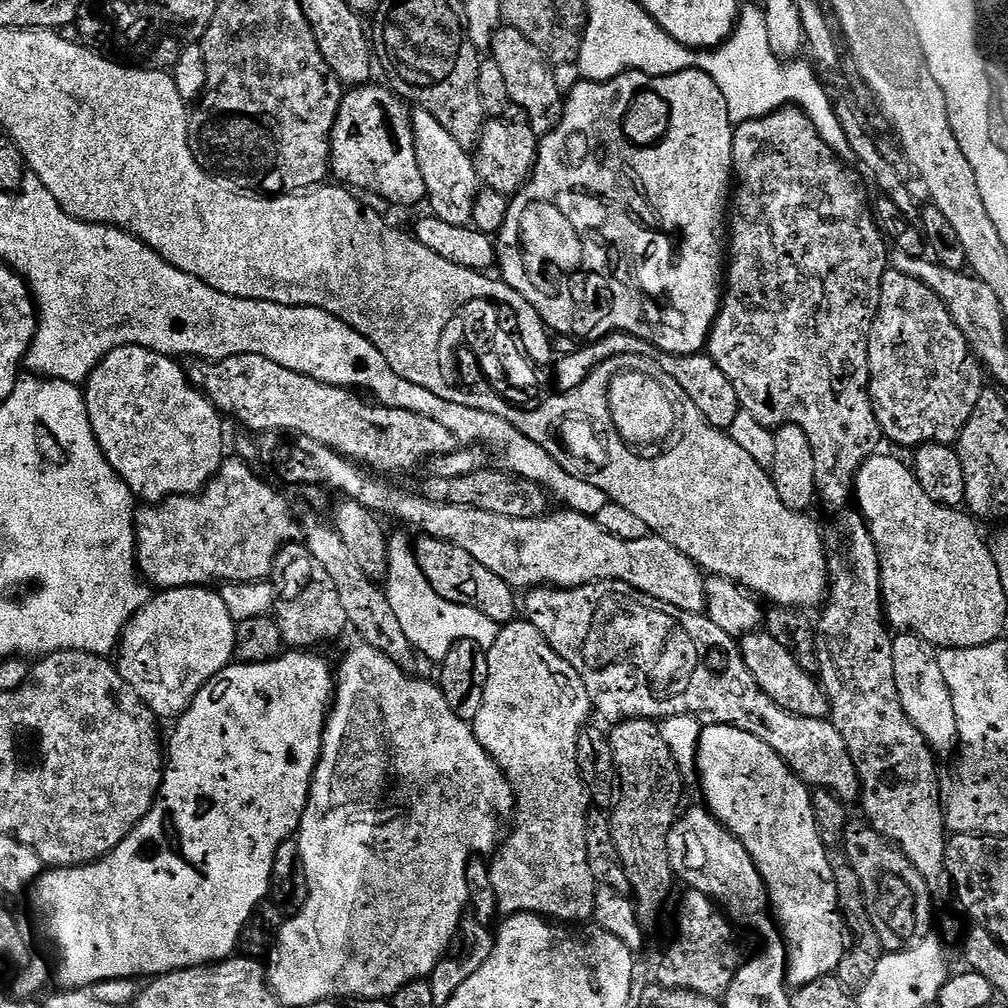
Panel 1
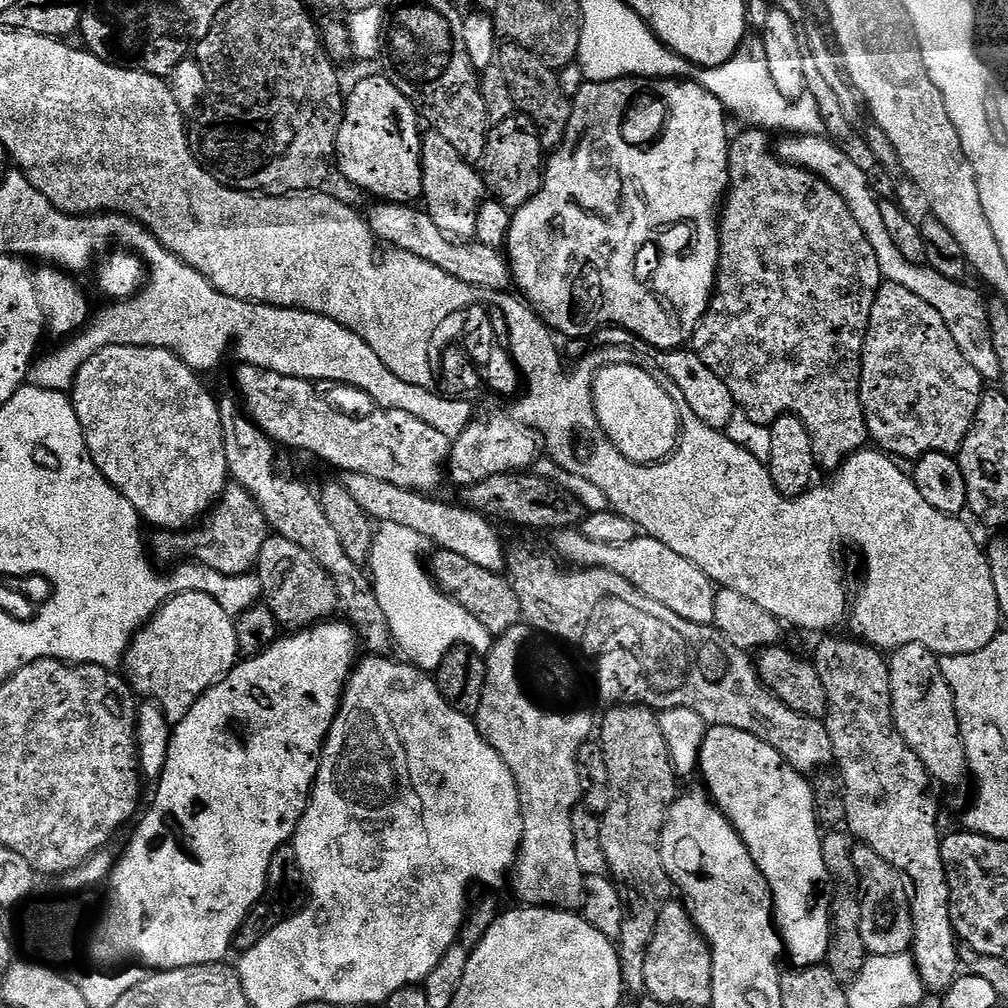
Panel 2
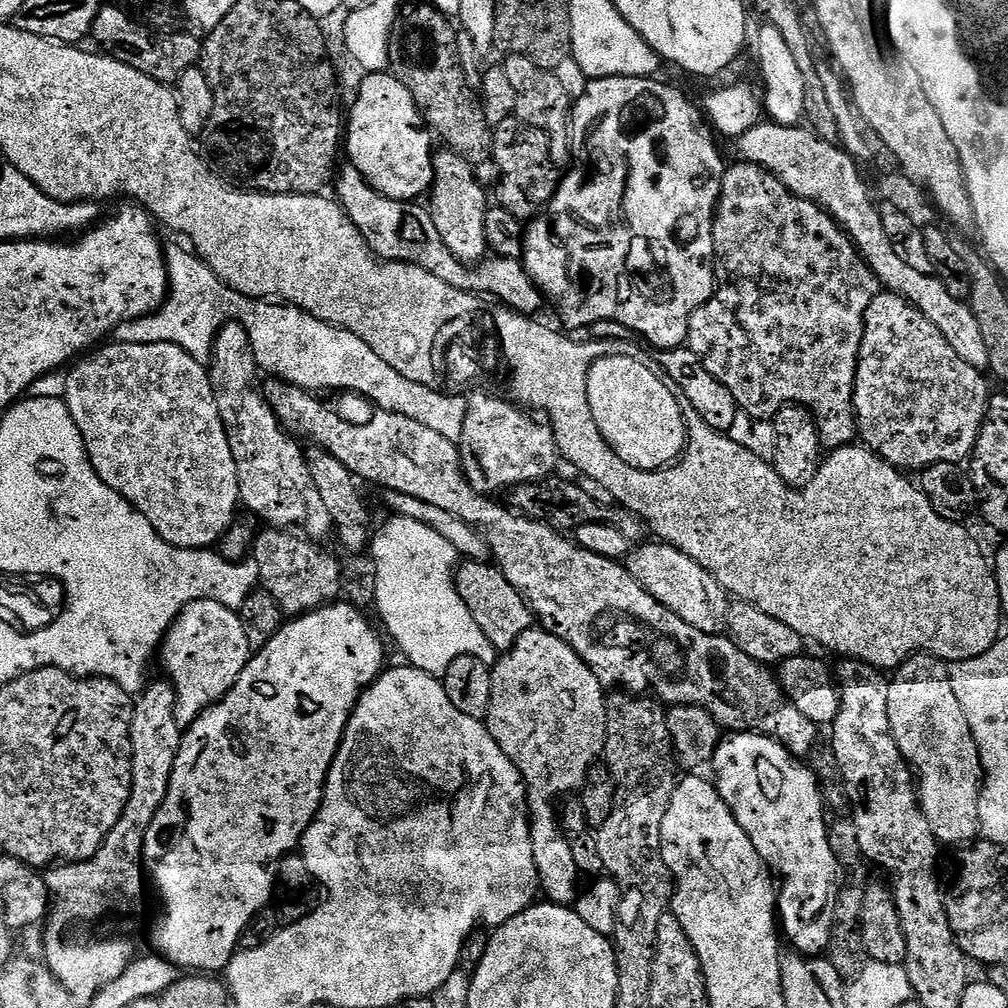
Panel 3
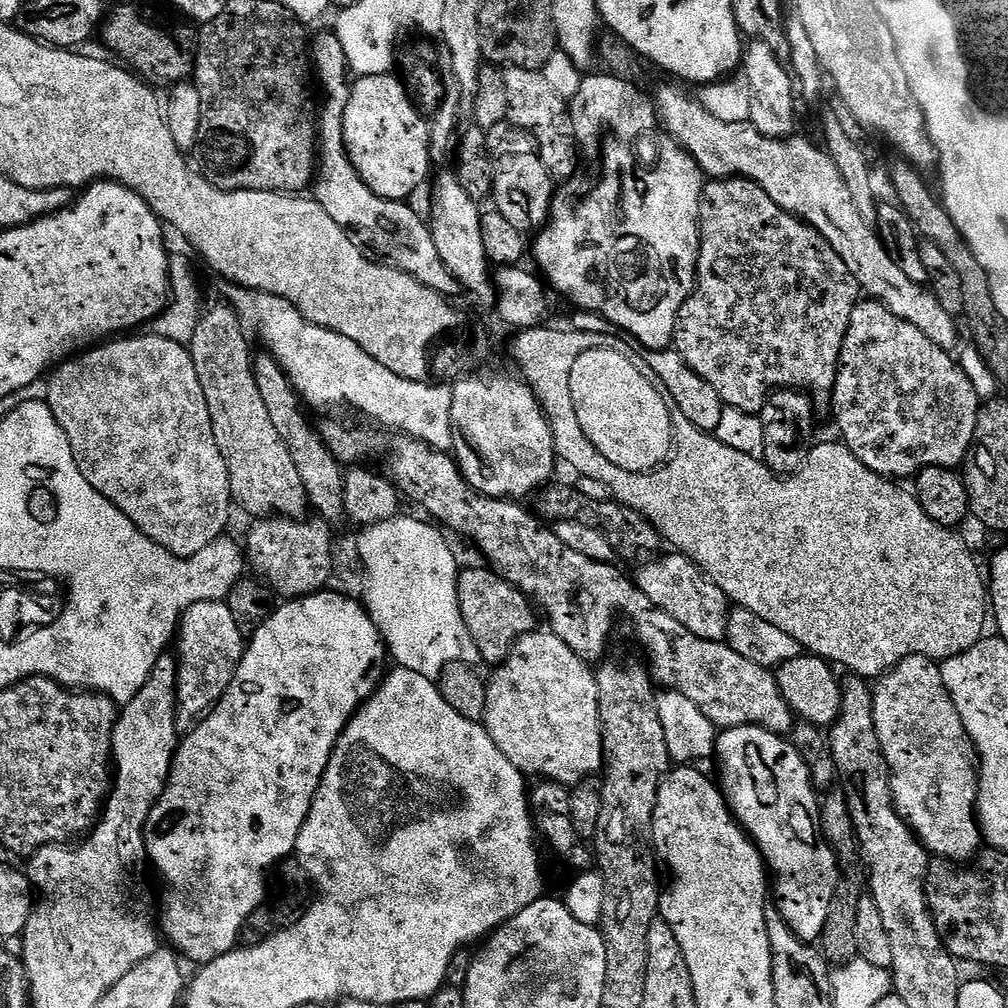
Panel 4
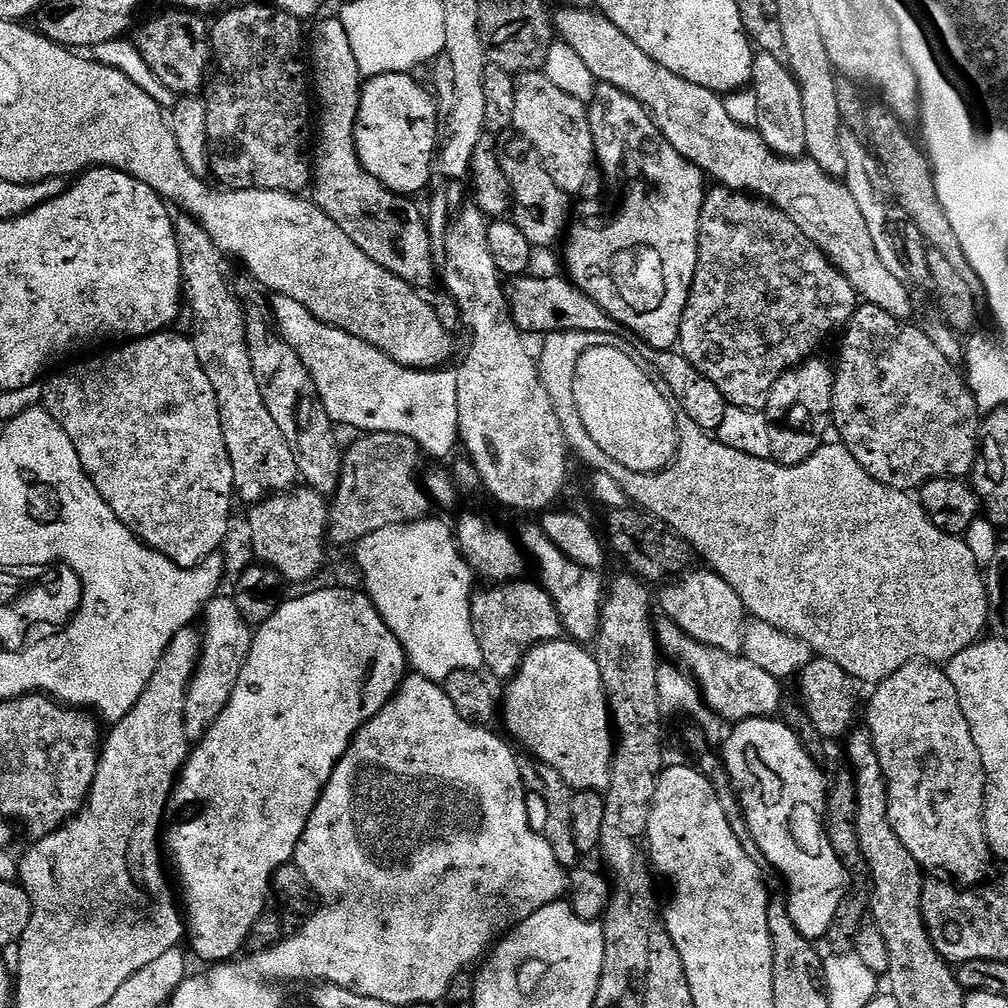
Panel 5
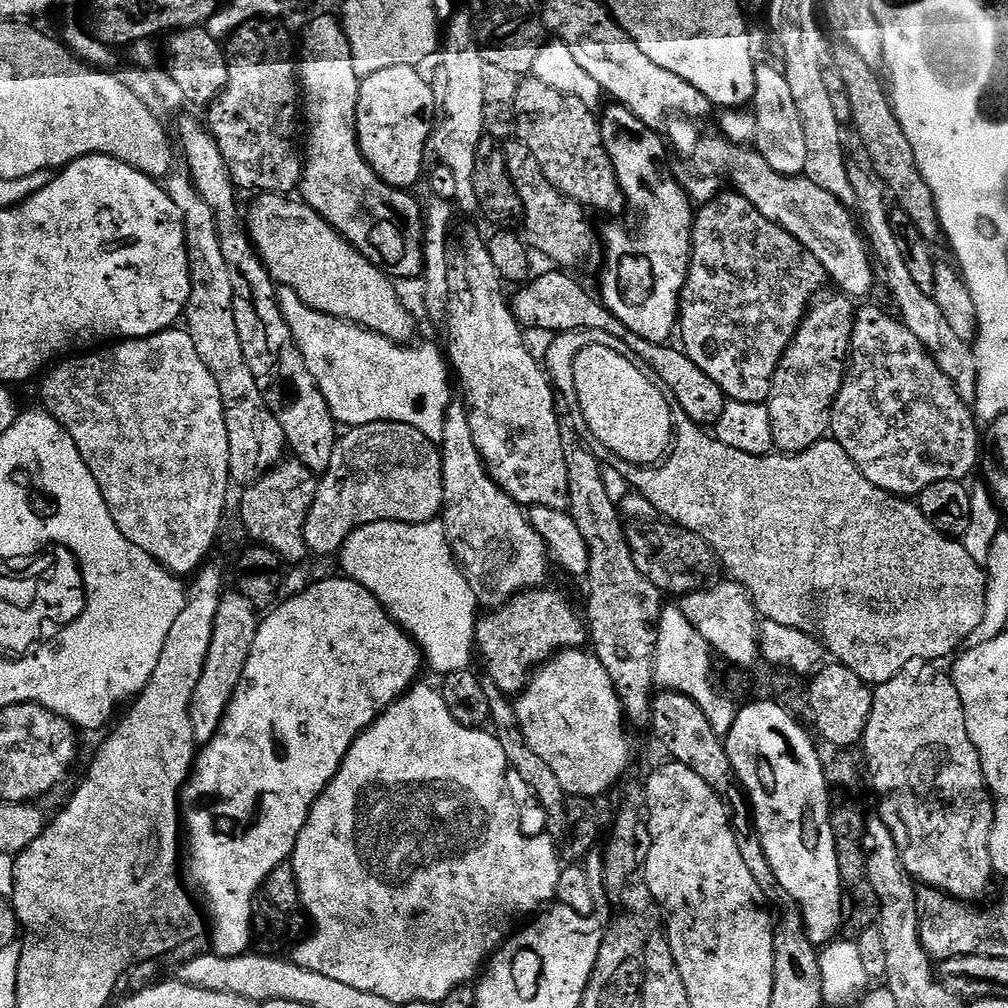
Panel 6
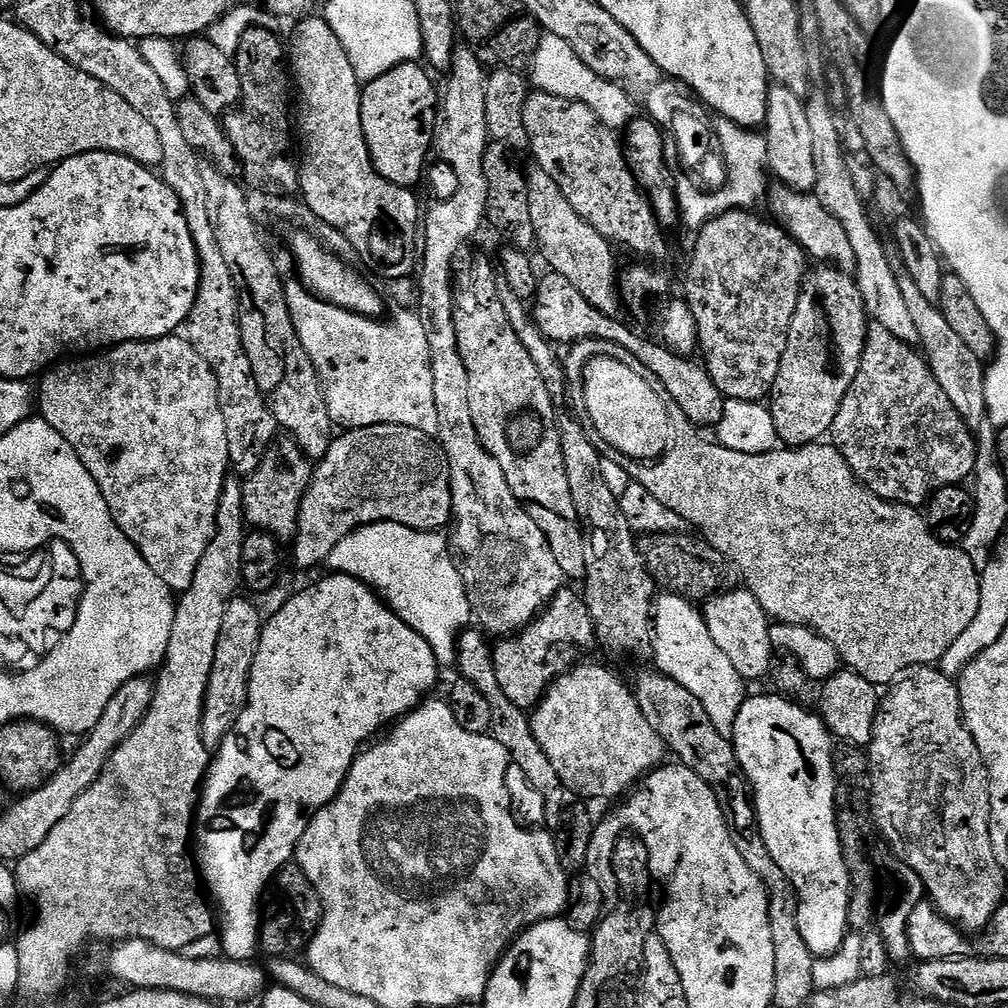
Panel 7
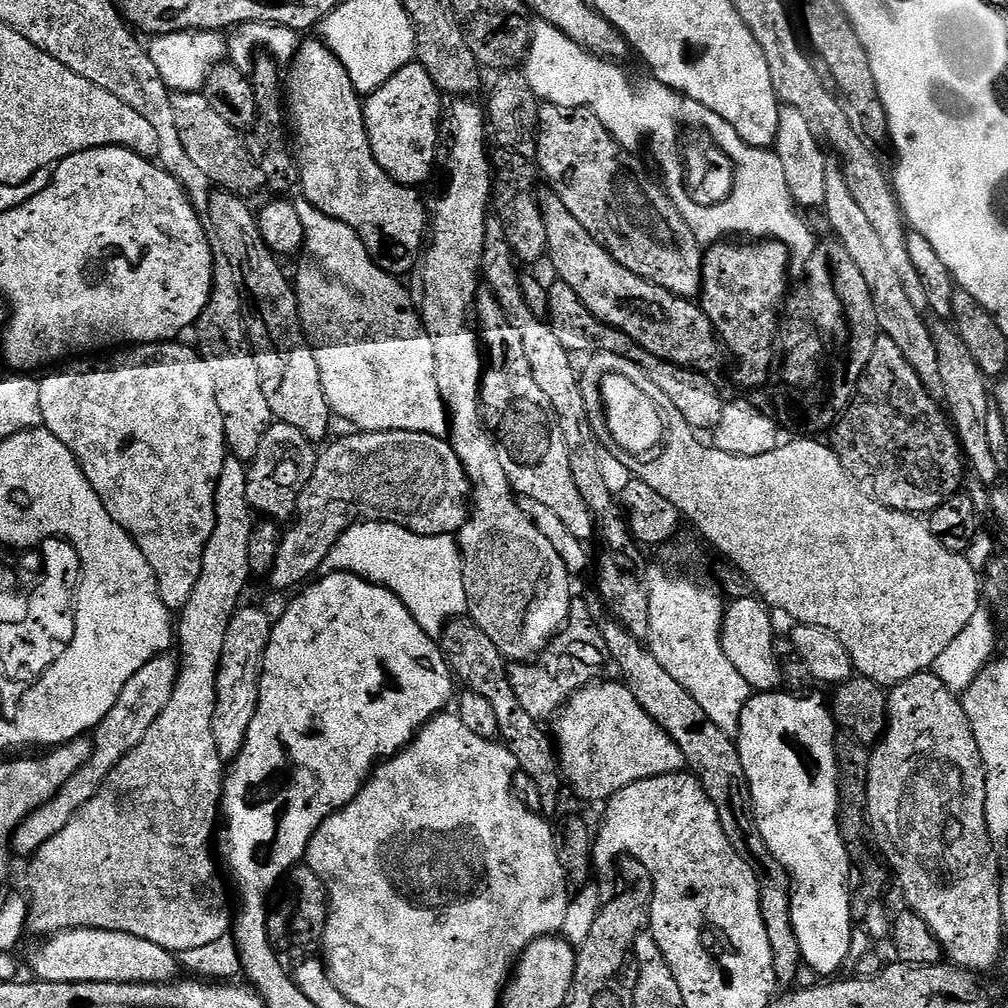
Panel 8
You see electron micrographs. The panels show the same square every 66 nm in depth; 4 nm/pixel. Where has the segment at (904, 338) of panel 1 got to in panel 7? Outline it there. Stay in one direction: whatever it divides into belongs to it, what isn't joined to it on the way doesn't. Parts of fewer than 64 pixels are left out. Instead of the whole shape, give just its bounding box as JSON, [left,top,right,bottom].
[830,323,978,506]

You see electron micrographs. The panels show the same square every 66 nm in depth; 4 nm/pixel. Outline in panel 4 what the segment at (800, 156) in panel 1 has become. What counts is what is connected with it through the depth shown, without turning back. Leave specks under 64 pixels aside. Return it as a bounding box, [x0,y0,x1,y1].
[678,178,862,414]

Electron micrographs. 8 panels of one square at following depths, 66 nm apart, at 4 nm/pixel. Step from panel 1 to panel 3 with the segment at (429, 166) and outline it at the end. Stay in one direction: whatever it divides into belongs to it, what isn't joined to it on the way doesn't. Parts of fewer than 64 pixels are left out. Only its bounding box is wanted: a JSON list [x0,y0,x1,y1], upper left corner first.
[430,150,489,262]

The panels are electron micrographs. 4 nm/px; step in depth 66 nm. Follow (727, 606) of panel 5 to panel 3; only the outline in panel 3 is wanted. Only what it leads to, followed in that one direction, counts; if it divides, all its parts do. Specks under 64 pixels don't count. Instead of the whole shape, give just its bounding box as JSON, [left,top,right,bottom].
[626,542,716,633]

